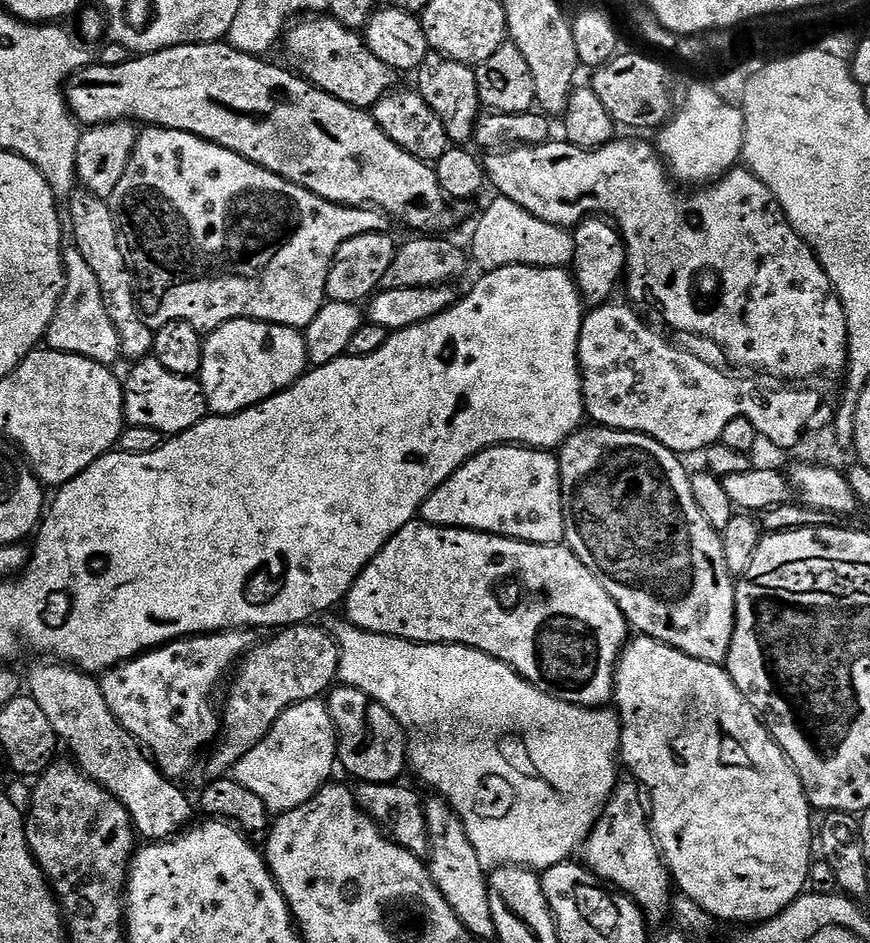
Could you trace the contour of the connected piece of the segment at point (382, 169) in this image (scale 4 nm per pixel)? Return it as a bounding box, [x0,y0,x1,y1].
[64,42,452,234]

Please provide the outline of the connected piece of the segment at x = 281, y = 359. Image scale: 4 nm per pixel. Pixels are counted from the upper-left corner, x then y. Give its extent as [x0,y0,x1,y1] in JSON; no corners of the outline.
[198,320,309,416]

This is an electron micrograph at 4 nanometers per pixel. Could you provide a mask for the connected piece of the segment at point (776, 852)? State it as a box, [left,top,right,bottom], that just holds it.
[614,635,814,926]

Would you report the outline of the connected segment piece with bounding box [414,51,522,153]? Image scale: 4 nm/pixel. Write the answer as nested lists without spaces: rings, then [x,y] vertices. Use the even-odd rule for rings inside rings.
[[[429,51],[420,64],[415,69],[416,76],[415,87],[418,89],[420,96],[426,98],[426,106],[438,114],[442,121],[442,126],[446,126],[446,134],[449,141],[456,146],[464,146],[469,142],[468,139],[473,136],[476,139],[475,147],[484,148],[485,153],[502,152],[510,148],[517,148],[521,145],[522,140],[518,138],[518,126],[516,117],[512,114],[502,114],[501,112],[482,111],[478,86],[476,85],[476,73],[469,65],[462,62],[454,62],[454,58],[446,58],[442,54]],[[481,112],[481,116],[476,115]],[[476,120],[476,129],[472,132],[472,123]]]

